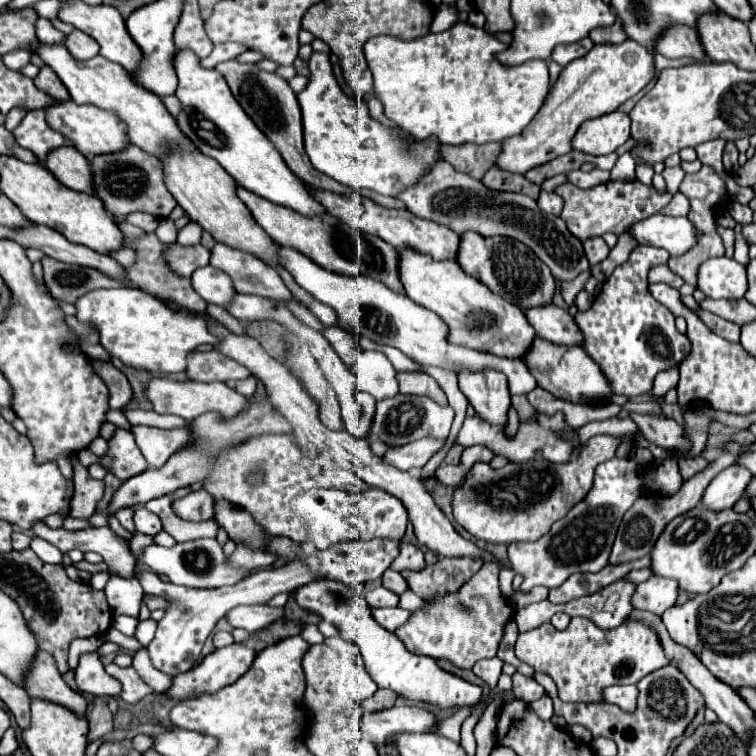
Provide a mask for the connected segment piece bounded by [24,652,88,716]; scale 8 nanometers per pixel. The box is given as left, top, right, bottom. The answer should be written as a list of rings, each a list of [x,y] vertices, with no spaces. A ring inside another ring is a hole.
[[[38,652],[36,660],[30,668],[30,674],[26,678],[26,692],[32,698],[40,700],[54,700],[54,704],[62,704],[64,708],[70,708],[76,716],[84,716],[88,700],[66,686],[62,680],[54,658],[48,652]]]

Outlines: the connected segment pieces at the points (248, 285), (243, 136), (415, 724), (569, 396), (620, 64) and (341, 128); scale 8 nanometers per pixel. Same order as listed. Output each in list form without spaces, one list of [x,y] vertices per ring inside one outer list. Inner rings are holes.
[[[216,244],[210,252],[210,264],[222,268],[228,276],[232,276],[240,294],[256,294],[278,300],[292,298],[280,274],[252,254],[234,250],[224,244]]]
[[[180,50],[176,58],[178,60],[174,62],[174,68],[180,82],[176,96],[182,102],[182,110],[176,120],[180,124],[180,130],[198,146],[198,150],[218,160],[220,166],[242,188],[310,218],[324,214],[324,206],[302,184],[302,180],[292,174],[292,170],[280,158],[282,154],[278,154],[274,144],[266,140],[266,134],[246,116],[246,112],[242,112],[242,106],[232,96],[222,74],[218,74],[216,70],[202,68],[194,52]]]
[[[394,706],[382,712],[364,712],[360,718],[360,730],[370,736],[376,746],[386,746],[388,740],[402,732],[430,732],[436,718],[418,706]]]
[[[536,338],[530,354],[526,356],[526,366],[530,368],[532,376],[538,380],[538,386],[548,390],[560,400],[574,402],[574,404],[594,404],[594,406],[610,404],[612,398],[610,384],[606,384],[606,376],[602,376],[598,364],[594,364],[594,360],[586,356],[584,348],[556,346],[552,342]]]
[[[626,40],[622,44],[598,44],[586,56],[572,60],[560,72],[540,112],[514,138],[506,138],[496,164],[504,170],[524,174],[526,170],[550,162],[572,150],[572,138],[582,122],[620,108],[628,98],[636,96],[654,78],[652,54],[638,42]]]
[[[314,52],[310,62],[310,76],[306,88],[298,94],[304,126],[304,146],[312,166],[346,184],[354,190],[374,190],[384,196],[398,196],[402,190],[414,186],[430,166],[440,160],[438,140],[414,140],[408,132],[384,126],[370,118],[366,104],[358,98],[346,96],[332,74],[328,54]]]

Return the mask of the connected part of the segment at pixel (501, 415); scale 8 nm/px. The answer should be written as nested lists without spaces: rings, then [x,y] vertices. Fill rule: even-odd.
[[[494,370],[484,372],[458,372],[460,390],[474,406],[476,414],[482,416],[488,424],[506,424],[510,410],[510,392],[506,384],[506,376]]]

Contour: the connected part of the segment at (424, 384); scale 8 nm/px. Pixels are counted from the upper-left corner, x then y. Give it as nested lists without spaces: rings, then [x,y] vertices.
[[[398,374],[400,392],[412,394],[412,396],[430,396],[436,404],[446,404],[446,394],[440,390],[434,378],[428,374]]]

